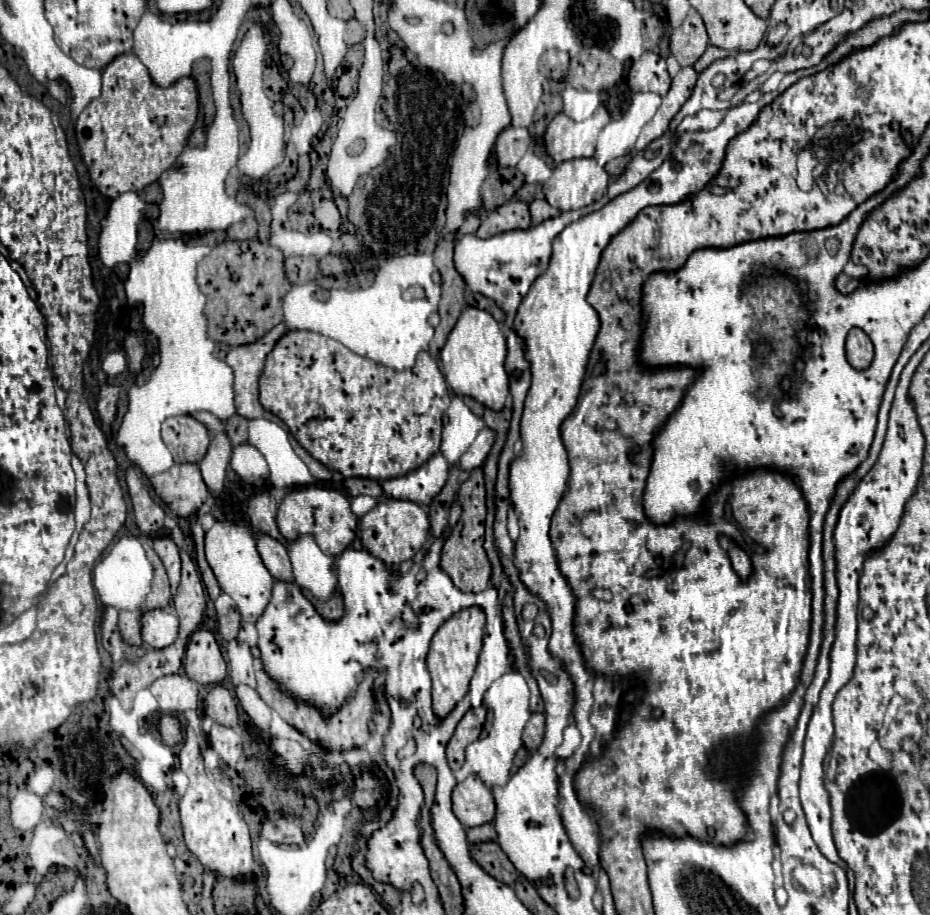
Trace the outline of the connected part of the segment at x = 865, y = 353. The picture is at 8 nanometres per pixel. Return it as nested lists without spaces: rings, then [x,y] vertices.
[[[853,328],[849,331],[845,350],[848,362],[858,370],[868,368],[874,357],[874,348],[870,338],[859,328]]]

